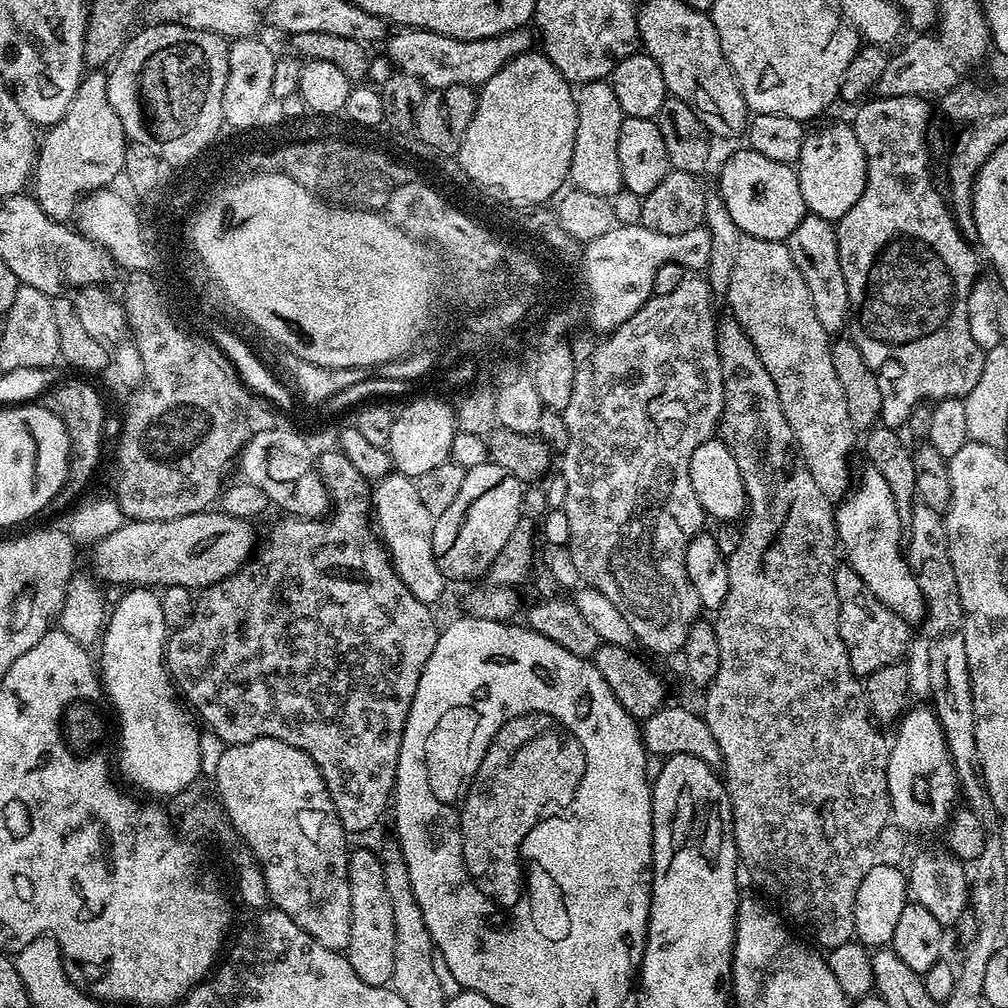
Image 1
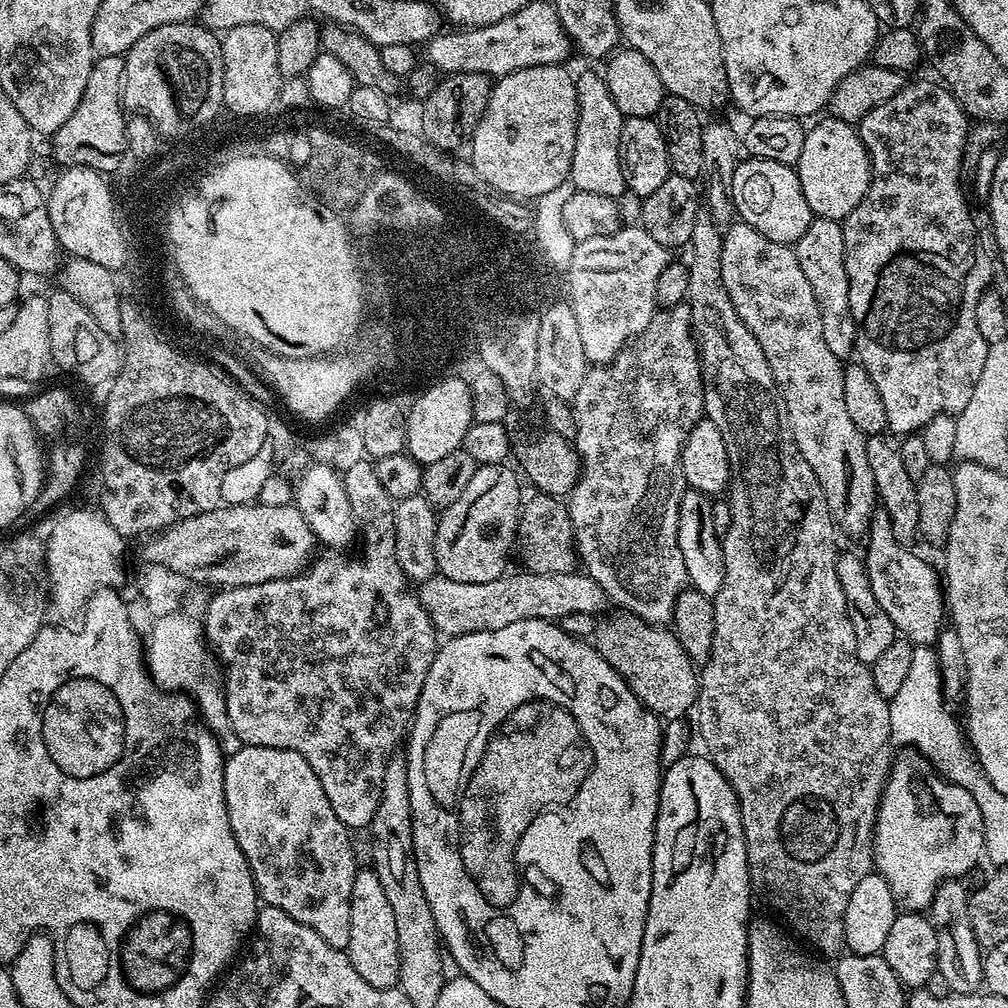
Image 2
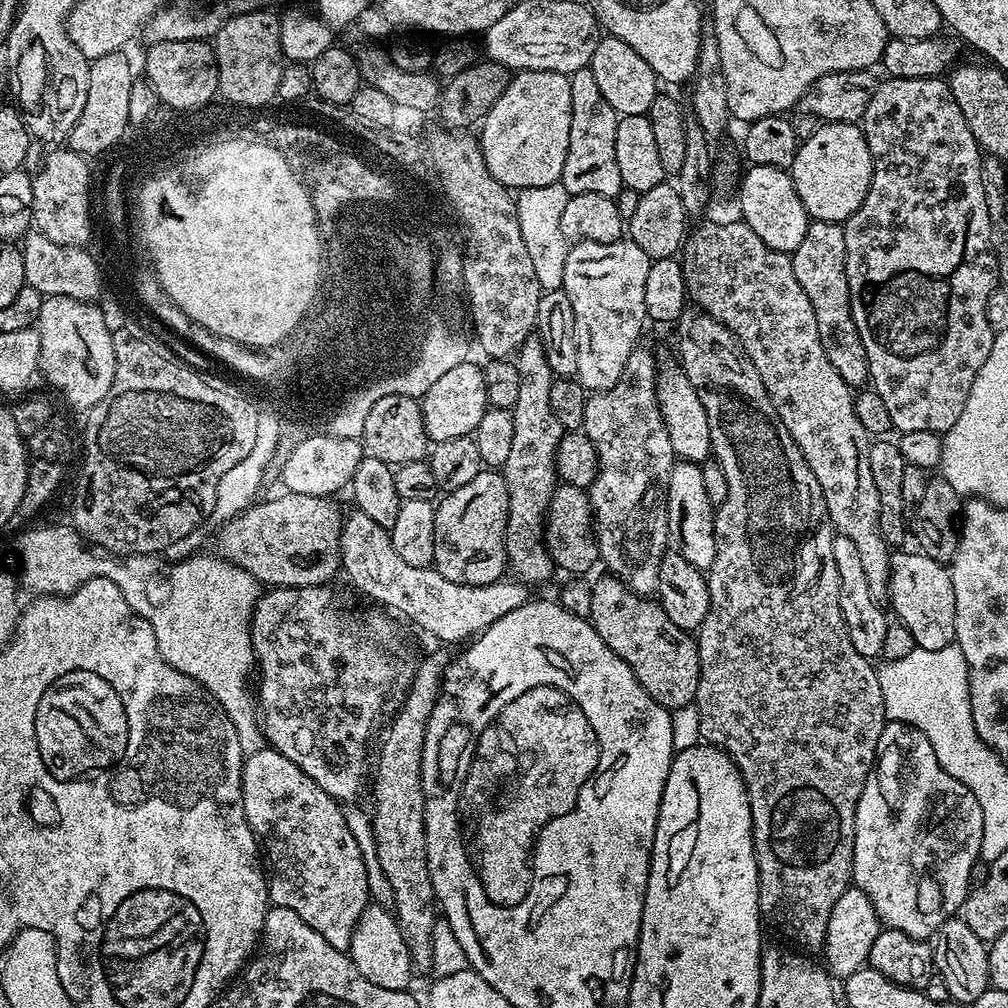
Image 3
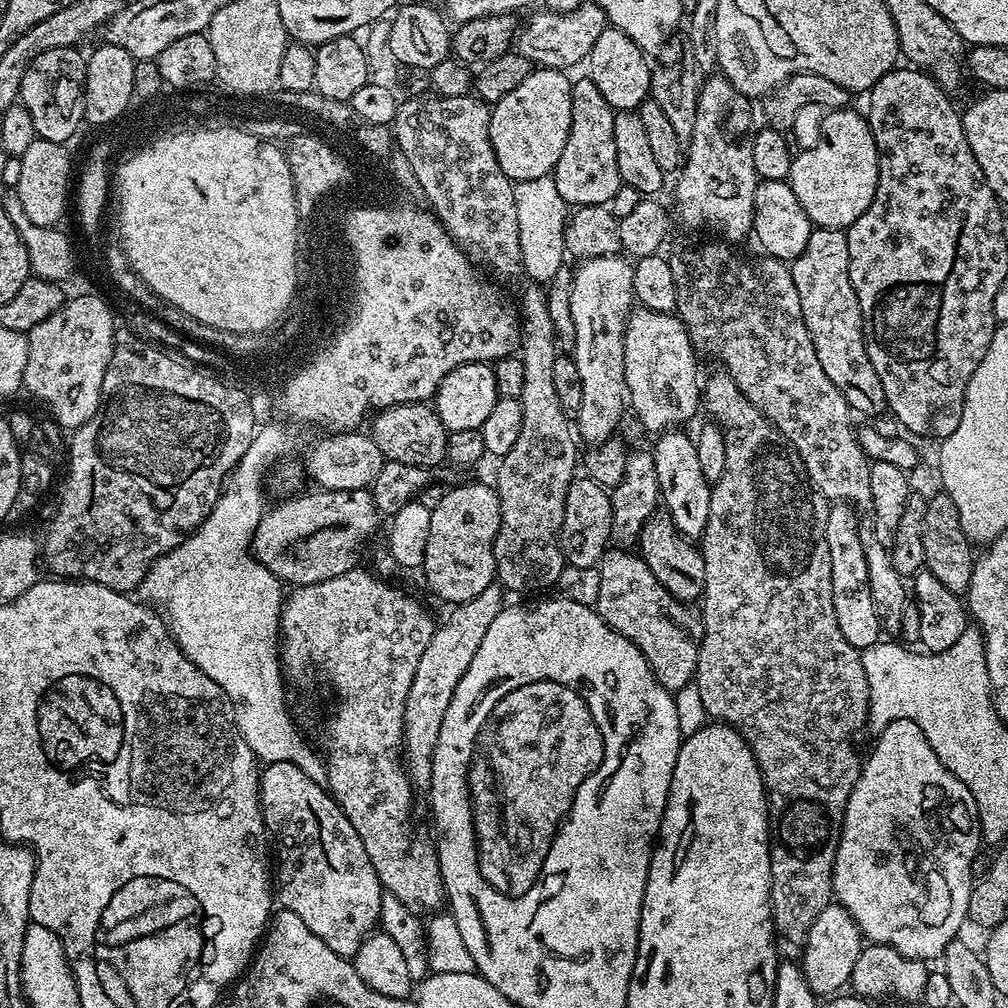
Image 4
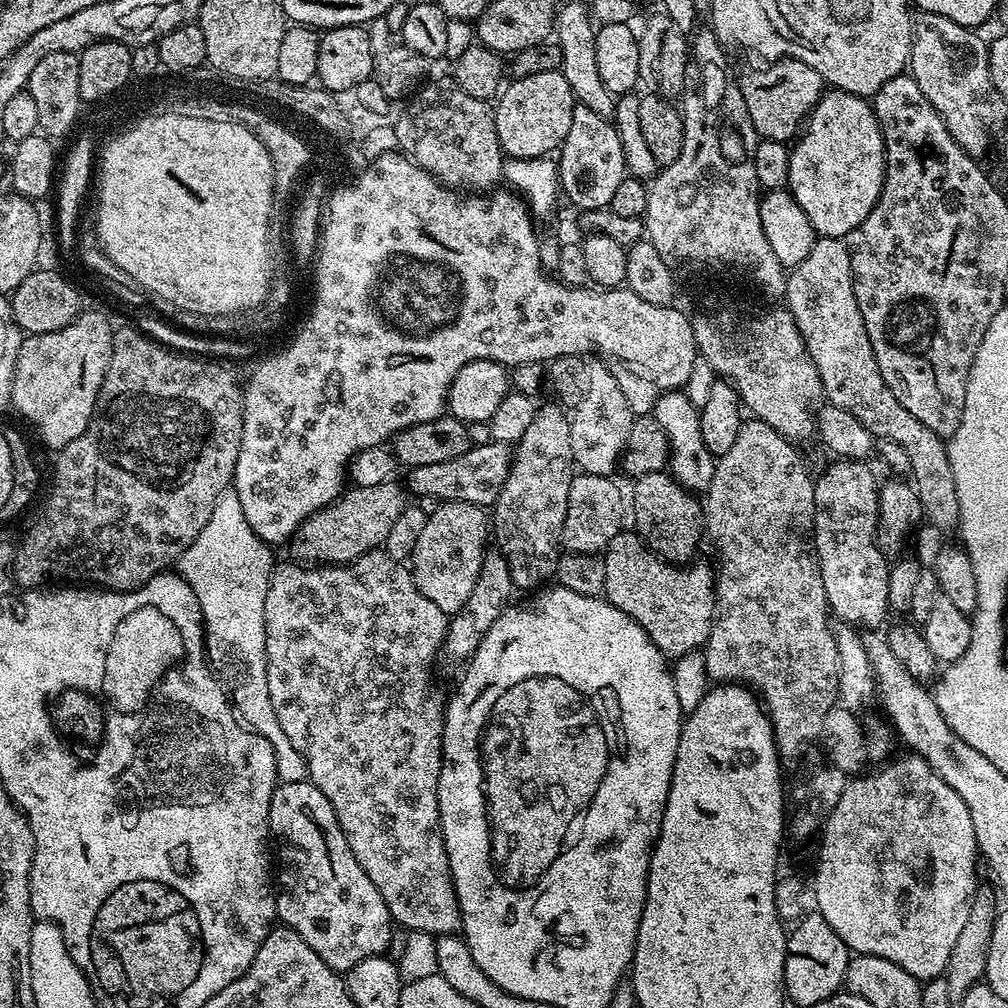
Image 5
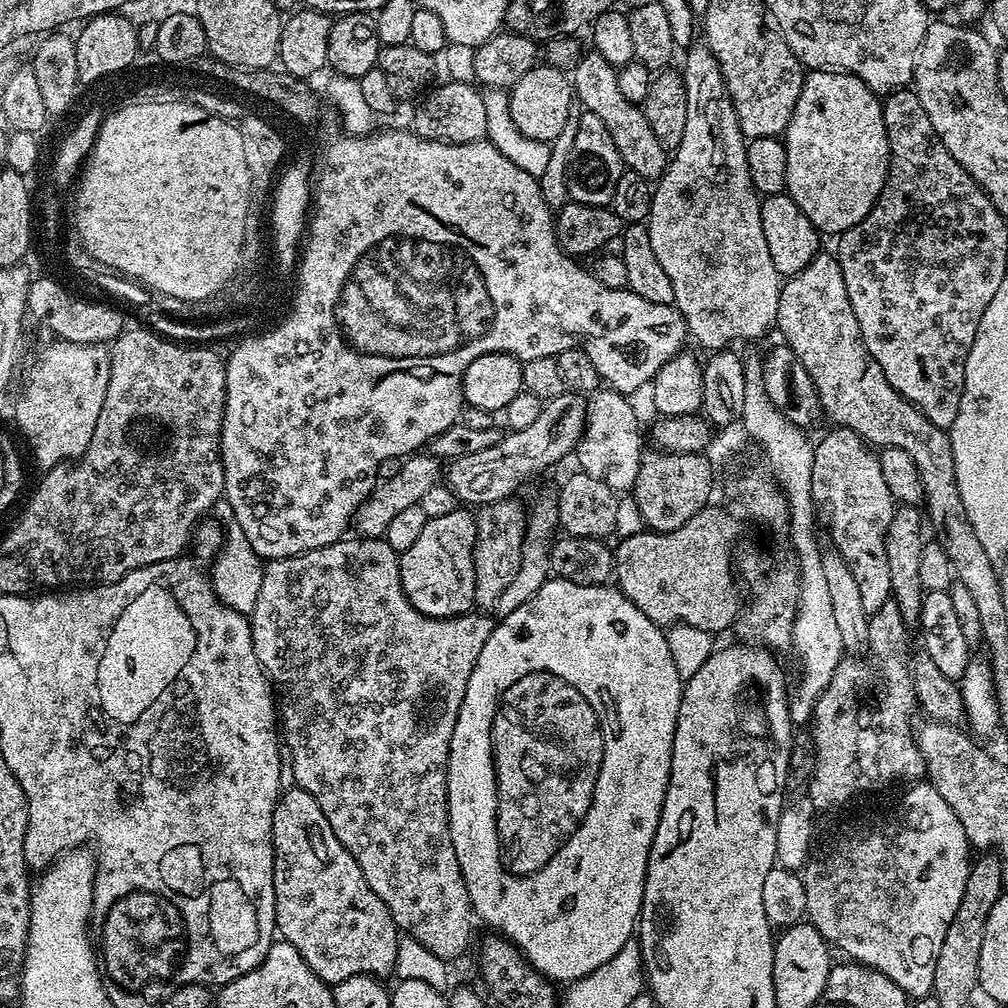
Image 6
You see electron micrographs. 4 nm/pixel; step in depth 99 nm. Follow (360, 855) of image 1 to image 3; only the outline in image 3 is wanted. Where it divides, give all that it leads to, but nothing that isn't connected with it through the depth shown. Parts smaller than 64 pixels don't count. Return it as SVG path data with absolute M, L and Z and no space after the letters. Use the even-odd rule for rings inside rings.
M376 902L367 904L354 926L347 953L351 956L358 974L362 974L362 978L374 982L374 986L382 986L382 990L403 992L409 987L412 976L414 977L412 959L406 946L406 938L400 929L400 921L387 907L385 908Z

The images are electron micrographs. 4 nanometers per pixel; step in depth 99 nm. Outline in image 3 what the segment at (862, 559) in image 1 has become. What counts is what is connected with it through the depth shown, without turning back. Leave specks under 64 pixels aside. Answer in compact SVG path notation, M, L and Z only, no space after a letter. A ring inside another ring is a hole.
M919 550L899 552L892 558L888 604L896 611L895 619L910 630L917 648L942 650L942 646L950 646L956 638L952 573L945 565Z

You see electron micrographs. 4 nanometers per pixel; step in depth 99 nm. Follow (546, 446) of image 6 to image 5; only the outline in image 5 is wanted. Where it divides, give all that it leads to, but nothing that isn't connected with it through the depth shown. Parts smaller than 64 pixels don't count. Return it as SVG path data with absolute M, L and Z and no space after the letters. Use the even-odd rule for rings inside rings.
M478 444L466 450L458 458L450 458L450 462L433 462L430 466L418 466L407 473L406 488L413 497L433 495L440 501L470 502L481 506L492 506L510 474L513 449L506 444Z

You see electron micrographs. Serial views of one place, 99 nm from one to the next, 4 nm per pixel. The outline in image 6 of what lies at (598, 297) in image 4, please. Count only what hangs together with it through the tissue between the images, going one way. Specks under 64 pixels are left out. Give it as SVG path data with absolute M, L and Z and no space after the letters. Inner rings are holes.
M604 386L591 393L588 405L588 423L584 425L584 433L576 445L574 460L577 460L579 471L590 474L590 478L598 478L598 482L606 482L617 494L631 493L634 482L638 478L638 466L642 449L640 449L640 420L632 409L627 395Z

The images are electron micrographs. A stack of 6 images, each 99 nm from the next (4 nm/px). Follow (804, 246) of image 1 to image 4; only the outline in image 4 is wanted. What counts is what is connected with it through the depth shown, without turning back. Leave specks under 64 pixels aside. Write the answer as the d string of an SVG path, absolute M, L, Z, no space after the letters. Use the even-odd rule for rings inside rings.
M813 227L810 239L806 241L806 250L802 250L802 254L790 264L798 302L802 302L802 318L806 330L810 330L818 363L822 370L826 370L826 378L838 386L853 413L860 415L861 412L872 418L885 411L884 391L882 378L878 378L868 357L864 319L858 306L858 294L854 294L854 286L850 282L849 266L847 231L818 227Z

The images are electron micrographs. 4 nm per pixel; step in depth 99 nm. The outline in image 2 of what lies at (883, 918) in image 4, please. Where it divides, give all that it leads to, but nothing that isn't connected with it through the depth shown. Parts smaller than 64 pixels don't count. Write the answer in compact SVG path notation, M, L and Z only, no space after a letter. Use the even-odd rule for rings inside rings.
M904 746L899 749L900 753L893 755L890 760L888 769L888 780L884 784L884 793L880 796L880 805L876 811L876 825L872 831L872 863L875 871L879 872L882 878L886 878L886 882L890 886L890 890L894 894L897 905L901 909L923 913L925 910L931 909L932 899L938 890L938 886L943 880L960 880L964 875L975 866L984 856L984 827L982 826L982 810L978 810L978 802L974 802L974 798L962 786L951 784L949 780L941 778L936 769L932 767L931 762L917 752L915 747Z

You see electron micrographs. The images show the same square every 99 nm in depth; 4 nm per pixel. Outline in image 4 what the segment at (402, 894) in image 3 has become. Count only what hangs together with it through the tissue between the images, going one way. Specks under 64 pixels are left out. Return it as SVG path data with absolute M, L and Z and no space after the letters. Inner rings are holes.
M494 582L472 600L455 605L444 624L442 620L437 627L426 650L422 650L418 670L414 670L414 682L410 682L410 694L406 694L404 711L402 759L413 789L428 790L432 787L432 755L434 746L438 746L438 734L442 731L442 718L446 718L446 706L450 706L450 698L454 698L454 690L458 690L462 674L466 674L470 662L474 662L474 654L478 654L482 638L486 638L486 630L490 630L490 622L494 622L494 618L498 618L500 611L506 607L504 597L500 584Z

